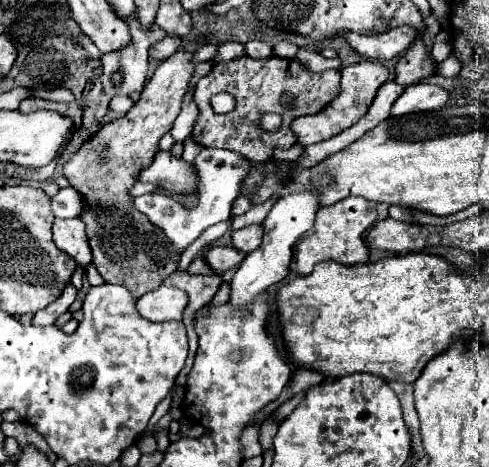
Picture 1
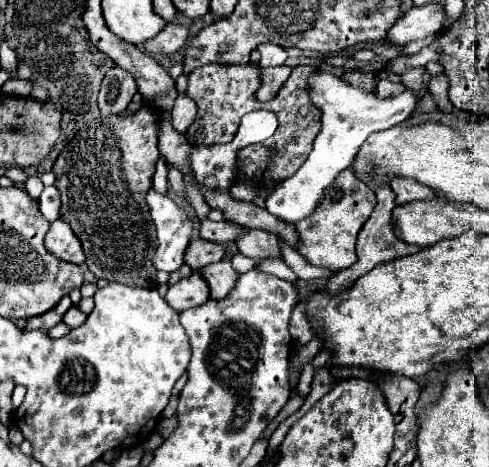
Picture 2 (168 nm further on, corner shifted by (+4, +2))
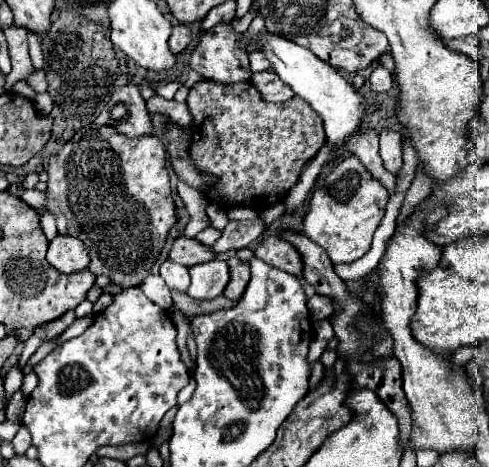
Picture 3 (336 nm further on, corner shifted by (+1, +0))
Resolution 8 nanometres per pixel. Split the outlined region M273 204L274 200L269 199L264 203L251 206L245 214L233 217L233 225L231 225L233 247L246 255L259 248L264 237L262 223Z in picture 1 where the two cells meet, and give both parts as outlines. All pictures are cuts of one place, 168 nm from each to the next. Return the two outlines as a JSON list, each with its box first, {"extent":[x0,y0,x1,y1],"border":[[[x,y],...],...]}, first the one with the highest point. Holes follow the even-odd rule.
[{"extent":[231,199,274,230],"border":[[[269,199],[264,201],[264,203],[251,206],[250,210],[245,212],[245,214],[233,217],[233,225],[231,225],[231,230],[240,230],[241,228],[251,224],[262,224],[266,215],[270,212],[270,209],[272,209],[273,204],[274,200]]]},{"extent":[231,224,264,255],"border":[[[251,224],[232,231],[231,234],[233,247],[248,255],[259,248],[264,237],[264,228],[262,224]]]}]

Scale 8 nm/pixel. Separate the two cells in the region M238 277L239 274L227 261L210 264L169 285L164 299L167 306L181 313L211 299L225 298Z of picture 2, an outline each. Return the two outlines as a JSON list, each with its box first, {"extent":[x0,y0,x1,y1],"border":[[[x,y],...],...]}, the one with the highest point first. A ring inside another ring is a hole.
[{"extent":[199,261,239,300],"border":[[[227,261],[217,262],[201,268],[199,274],[206,281],[206,285],[210,290],[210,300],[225,298],[232,287],[236,285],[239,277],[231,263]]]},{"extent":[165,271,210,313],"border":[[[192,271],[191,276],[182,278],[182,280],[169,285],[165,294],[167,306],[181,313],[187,309],[193,309],[204,302],[209,301],[210,290],[206,281],[201,278],[199,271]]]}]

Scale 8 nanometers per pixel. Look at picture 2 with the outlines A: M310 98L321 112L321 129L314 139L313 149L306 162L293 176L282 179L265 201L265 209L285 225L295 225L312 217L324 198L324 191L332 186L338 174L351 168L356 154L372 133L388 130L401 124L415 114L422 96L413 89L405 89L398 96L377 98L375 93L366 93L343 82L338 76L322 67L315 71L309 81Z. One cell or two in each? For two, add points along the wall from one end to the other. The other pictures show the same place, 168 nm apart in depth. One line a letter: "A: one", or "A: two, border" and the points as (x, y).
A: one

